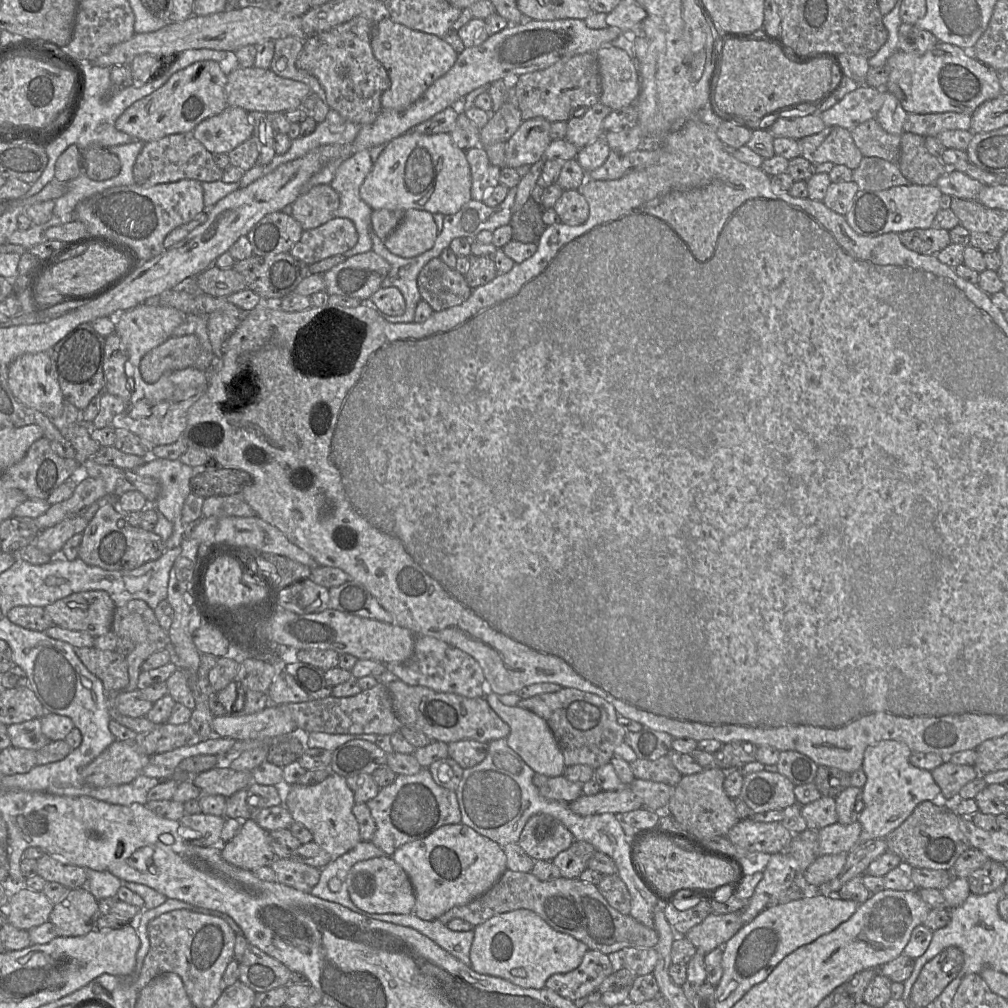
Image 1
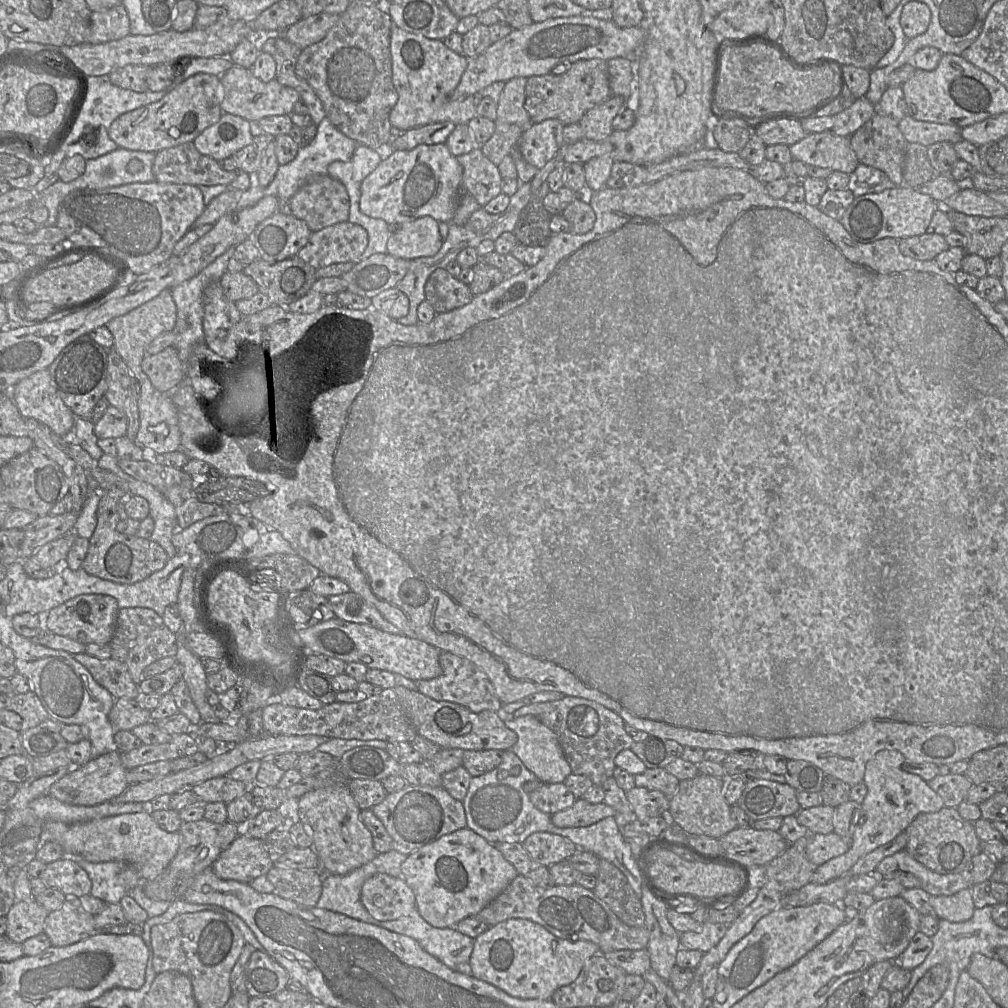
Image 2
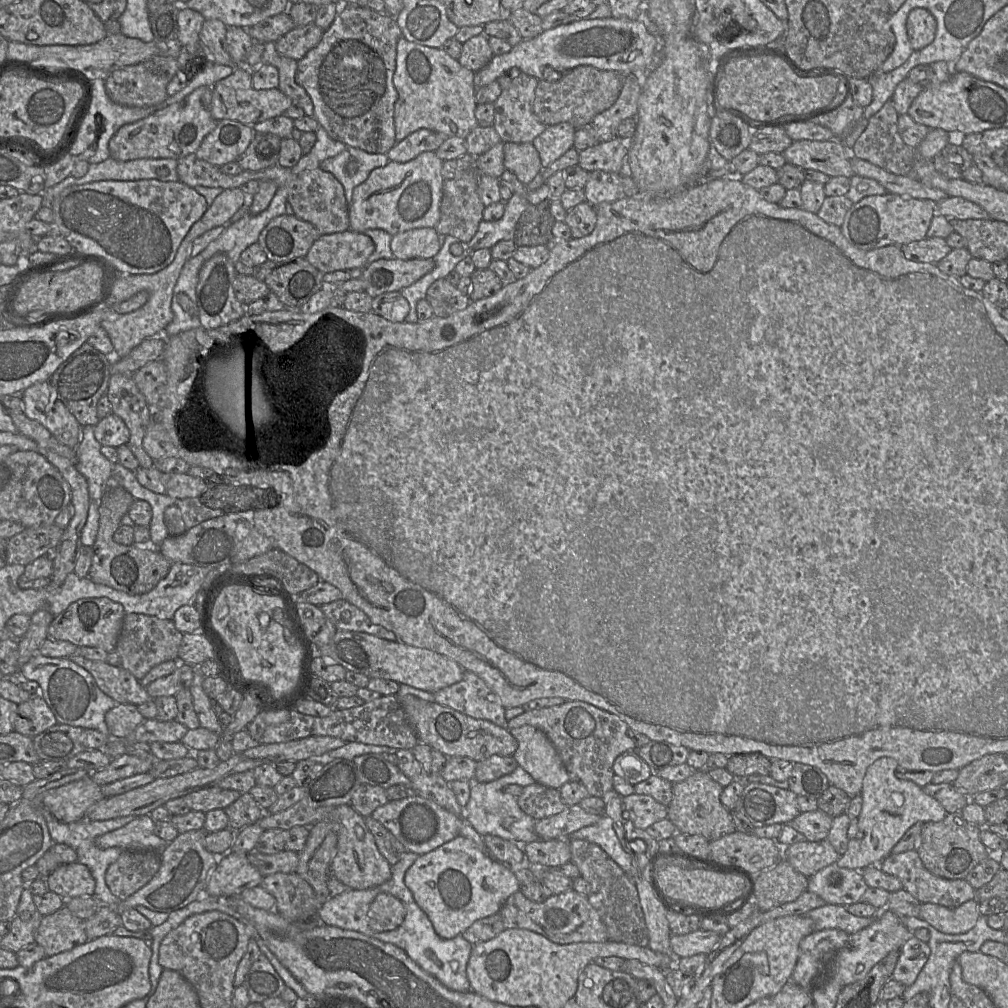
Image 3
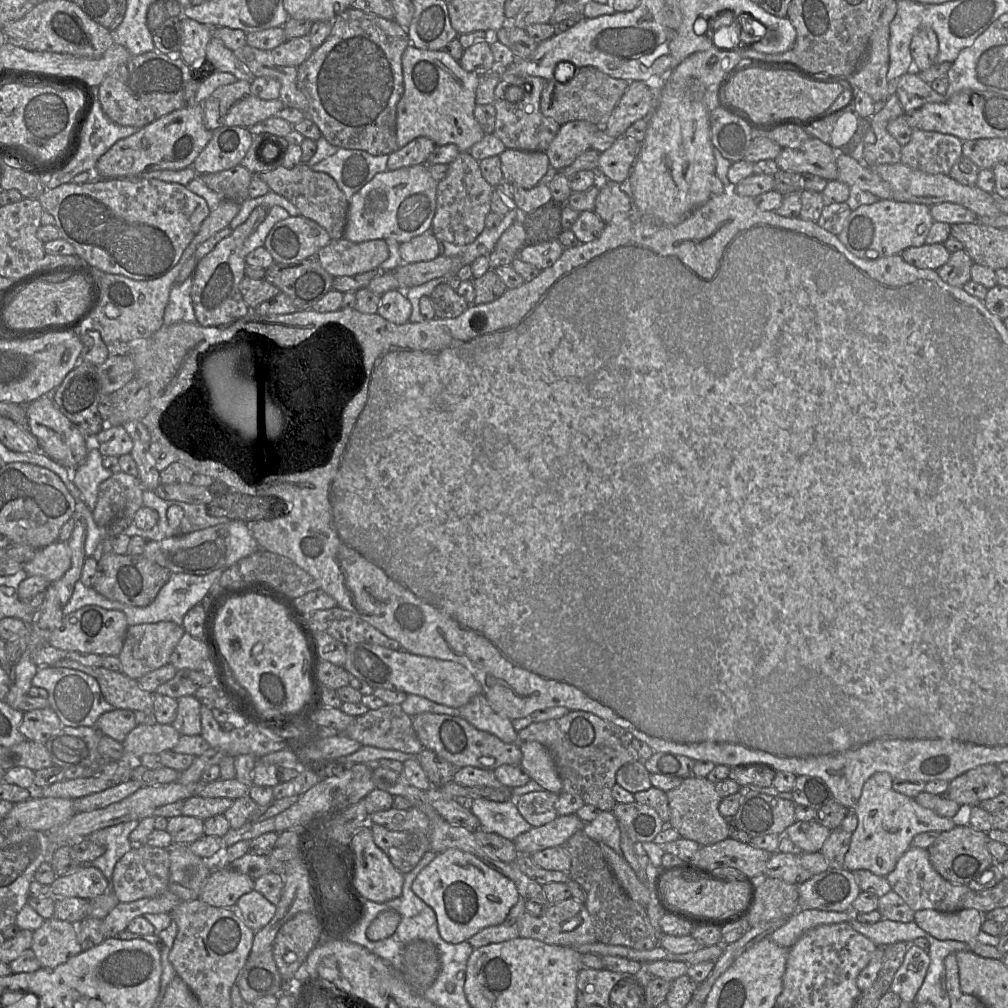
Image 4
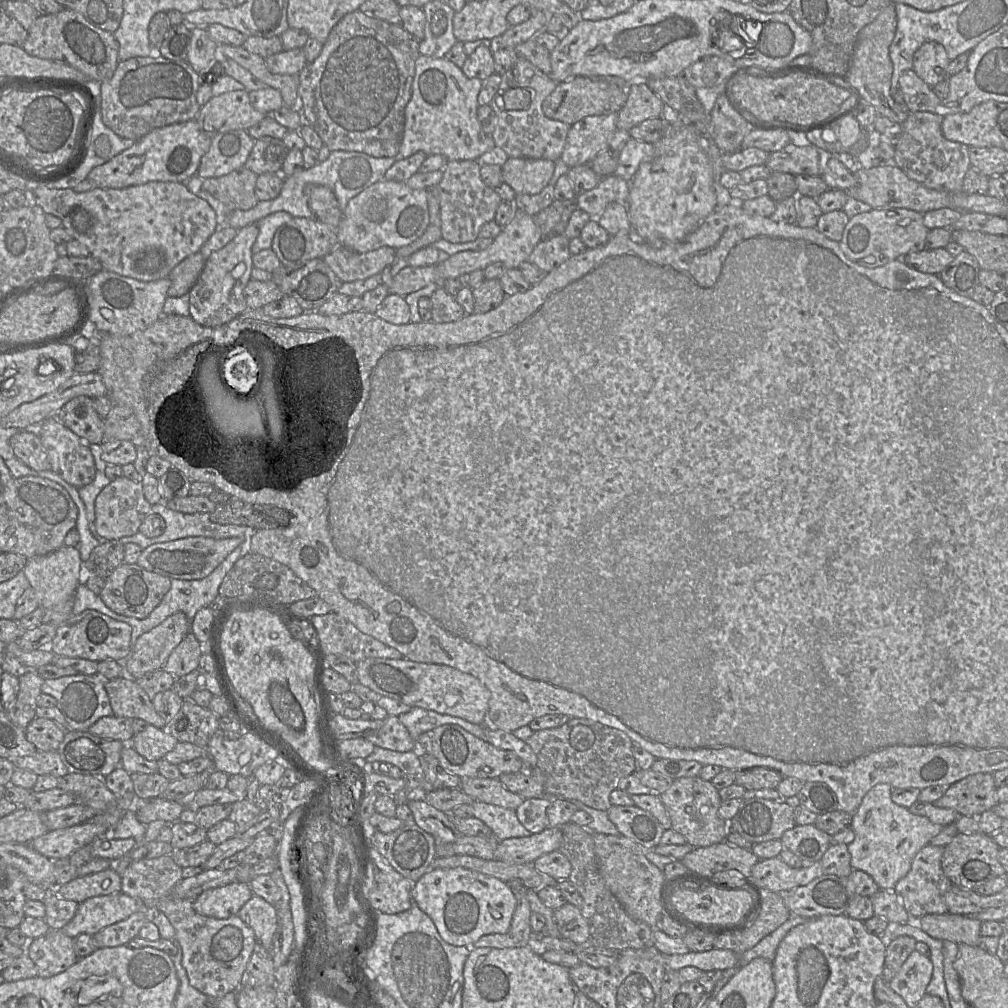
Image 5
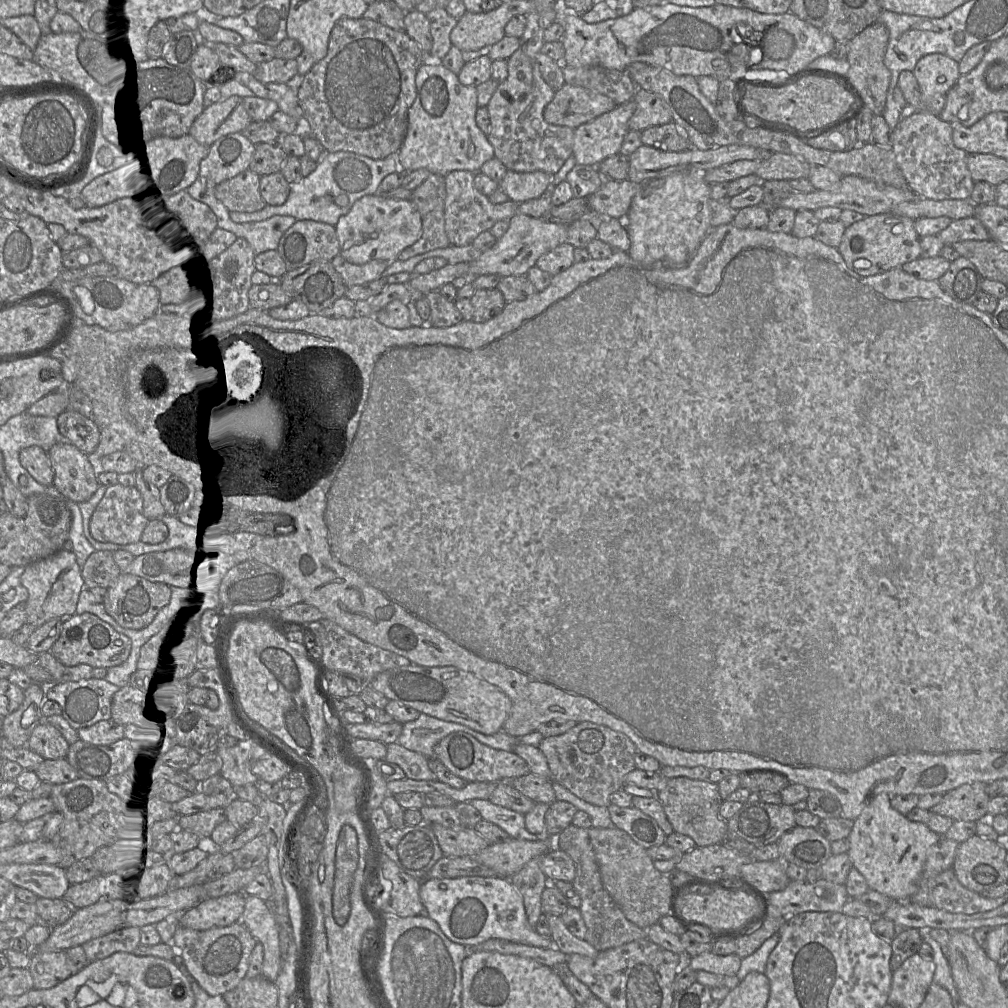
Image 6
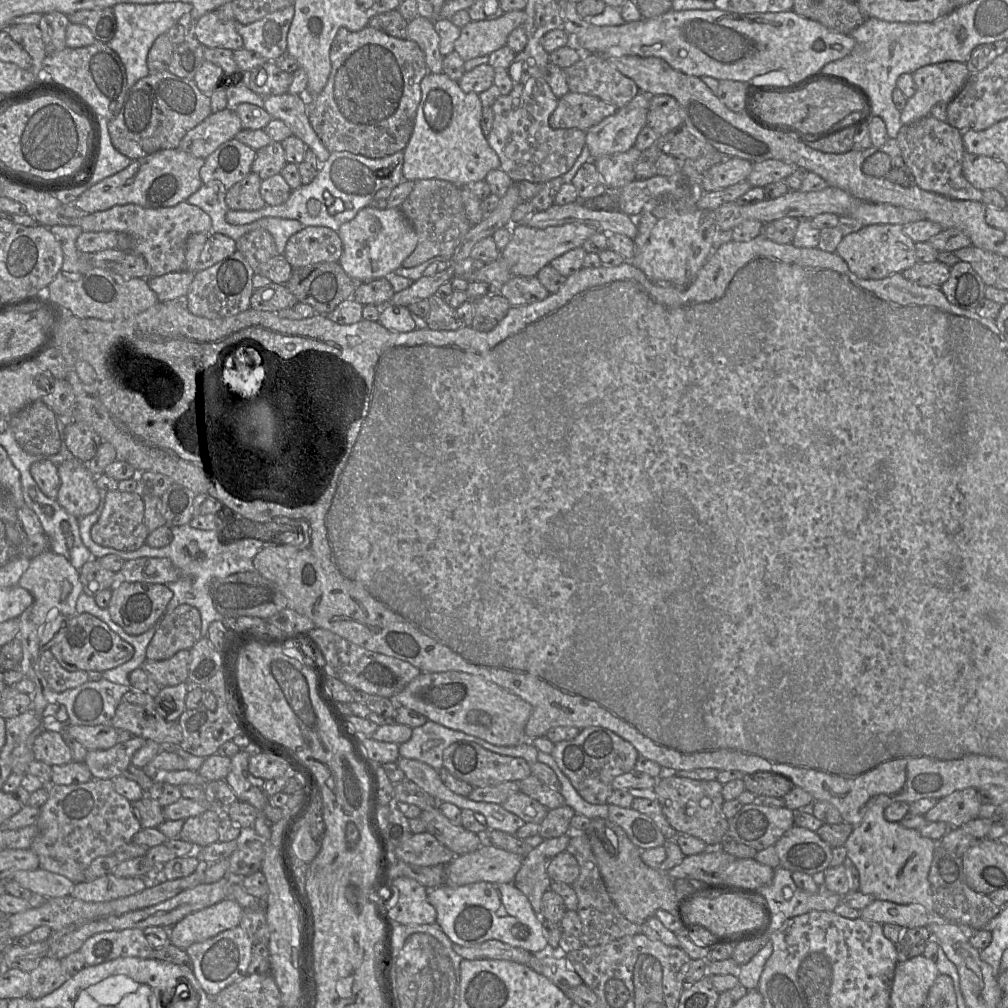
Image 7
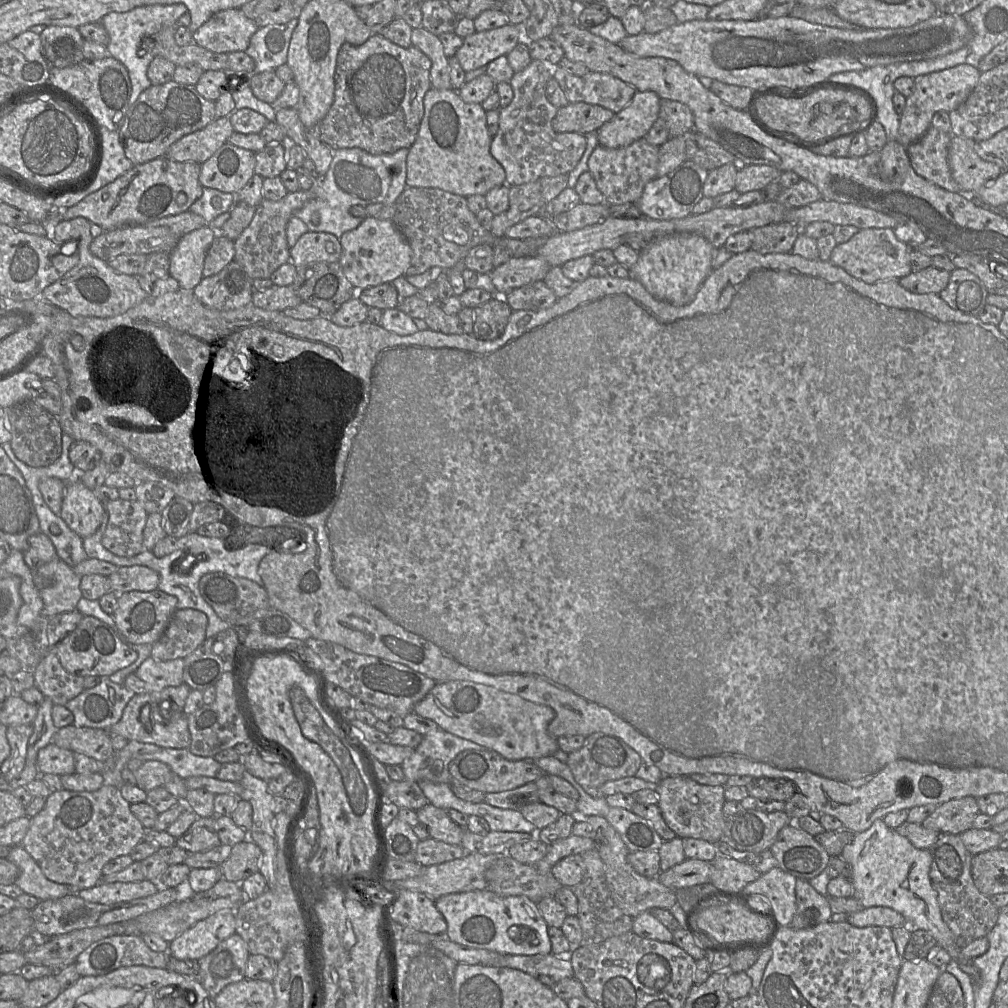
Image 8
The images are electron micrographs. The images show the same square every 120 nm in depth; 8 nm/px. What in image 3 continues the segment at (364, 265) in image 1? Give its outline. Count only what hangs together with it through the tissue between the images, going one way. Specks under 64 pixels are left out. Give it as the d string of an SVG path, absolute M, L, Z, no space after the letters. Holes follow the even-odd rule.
M380 259L371 263L360 279L372 298L412 285L434 269L433 259Z

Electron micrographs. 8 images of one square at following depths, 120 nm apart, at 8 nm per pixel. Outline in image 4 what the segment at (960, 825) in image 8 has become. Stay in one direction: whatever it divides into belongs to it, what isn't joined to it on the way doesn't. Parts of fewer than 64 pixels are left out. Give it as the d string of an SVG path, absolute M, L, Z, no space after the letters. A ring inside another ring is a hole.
M984 764L952 779L944 796L961 806L959 821L964 817L968 821L970 808L1002 793L1003 782L1004 775L996 764Z

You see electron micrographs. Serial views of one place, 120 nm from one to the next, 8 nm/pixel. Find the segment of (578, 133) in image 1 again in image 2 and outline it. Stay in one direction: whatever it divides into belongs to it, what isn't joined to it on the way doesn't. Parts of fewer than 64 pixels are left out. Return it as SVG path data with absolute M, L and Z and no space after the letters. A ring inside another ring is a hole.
M611 96L604 103L588 110L578 123L583 138L595 142L607 140L614 131L613 119L626 105L630 105L630 101L628 103L623 97Z

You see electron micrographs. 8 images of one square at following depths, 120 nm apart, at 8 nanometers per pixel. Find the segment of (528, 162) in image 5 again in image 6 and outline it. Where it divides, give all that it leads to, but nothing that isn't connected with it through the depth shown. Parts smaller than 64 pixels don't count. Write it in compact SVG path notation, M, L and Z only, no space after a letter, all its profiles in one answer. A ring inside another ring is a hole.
M508 170L499 188L509 200L519 204L539 198L552 181L553 175L543 171L515 172Z

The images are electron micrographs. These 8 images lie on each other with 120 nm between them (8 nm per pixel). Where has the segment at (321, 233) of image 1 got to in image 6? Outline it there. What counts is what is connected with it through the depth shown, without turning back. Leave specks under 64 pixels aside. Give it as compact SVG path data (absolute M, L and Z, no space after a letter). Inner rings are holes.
M340 254L331 260L331 264L348 288L379 279L390 265L383 260L372 260L366 264L356 265L347 262Z

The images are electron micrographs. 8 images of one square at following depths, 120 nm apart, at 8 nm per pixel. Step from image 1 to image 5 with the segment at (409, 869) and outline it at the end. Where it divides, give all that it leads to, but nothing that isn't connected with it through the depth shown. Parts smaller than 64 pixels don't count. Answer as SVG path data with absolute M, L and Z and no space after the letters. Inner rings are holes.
M462 867L441 868L426 872L413 884L411 897L418 907L432 919L445 942L454 946L469 946L471 949L473 944L484 935L508 932L517 906L516 897L509 883Z

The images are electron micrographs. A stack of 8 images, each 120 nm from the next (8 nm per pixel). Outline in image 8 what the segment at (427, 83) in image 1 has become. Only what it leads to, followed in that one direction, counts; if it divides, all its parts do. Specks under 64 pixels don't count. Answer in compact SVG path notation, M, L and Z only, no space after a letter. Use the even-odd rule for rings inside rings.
M430 88L424 96L424 114L420 123L419 131L415 142L409 148L406 165L406 185L408 187L422 187L422 188L438 188L456 195L467 198L468 196L480 194L486 195L492 188L506 184L506 174L502 165L492 156L490 152L490 146L492 142L492 136L488 132L486 111L481 104L466 103L458 94L458 91L454 89L439 90Z

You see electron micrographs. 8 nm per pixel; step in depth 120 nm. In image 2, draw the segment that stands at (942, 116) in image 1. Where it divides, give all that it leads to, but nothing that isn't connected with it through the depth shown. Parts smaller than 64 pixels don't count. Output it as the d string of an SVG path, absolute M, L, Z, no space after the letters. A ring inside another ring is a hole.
M907 114L898 122L898 127L908 143L919 143L928 147L936 142L961 139L961 128L950 124L915 120Z

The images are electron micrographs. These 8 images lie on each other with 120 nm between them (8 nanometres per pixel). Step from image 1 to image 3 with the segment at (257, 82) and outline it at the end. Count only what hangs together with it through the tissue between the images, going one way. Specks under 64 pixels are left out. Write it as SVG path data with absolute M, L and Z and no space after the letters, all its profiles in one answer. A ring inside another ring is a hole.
M237 66L228 77L218 81L212 87L211 115L217 122L234 120L253 127L265 120L284 115L293 105L292 100L278 88L256 90L252 86L252 71L244 66Z

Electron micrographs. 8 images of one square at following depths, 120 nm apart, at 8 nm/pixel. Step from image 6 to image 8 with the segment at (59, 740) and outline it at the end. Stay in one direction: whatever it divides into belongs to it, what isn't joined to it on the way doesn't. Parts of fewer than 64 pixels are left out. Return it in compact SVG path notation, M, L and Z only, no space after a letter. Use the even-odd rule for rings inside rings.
M49 743L38 751L36 765L40 774L63 776L75 773L74 753Z

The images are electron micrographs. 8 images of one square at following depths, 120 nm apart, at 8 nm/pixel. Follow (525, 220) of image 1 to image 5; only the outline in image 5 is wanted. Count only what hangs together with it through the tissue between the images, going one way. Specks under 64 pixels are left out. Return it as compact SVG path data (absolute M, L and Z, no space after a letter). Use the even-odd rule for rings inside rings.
M576 198L566 201L555 200L538 214L531 216L541 232L542 240L564 235L569 219L577 209Z

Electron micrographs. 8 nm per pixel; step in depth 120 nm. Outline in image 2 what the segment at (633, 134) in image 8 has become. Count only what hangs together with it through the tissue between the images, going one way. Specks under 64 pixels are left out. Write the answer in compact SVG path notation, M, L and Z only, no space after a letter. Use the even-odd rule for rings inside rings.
M556 119L532 123L523 130L517 145L522 157L538 169L544 167L564 147L563 128L564 124Z

